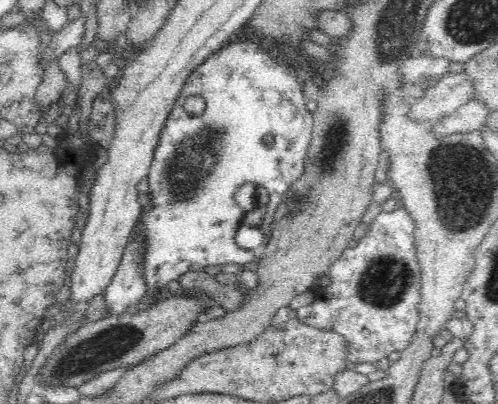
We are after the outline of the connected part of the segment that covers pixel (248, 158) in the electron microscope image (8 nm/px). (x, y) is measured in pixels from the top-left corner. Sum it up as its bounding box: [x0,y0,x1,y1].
[134,40,314,290]

